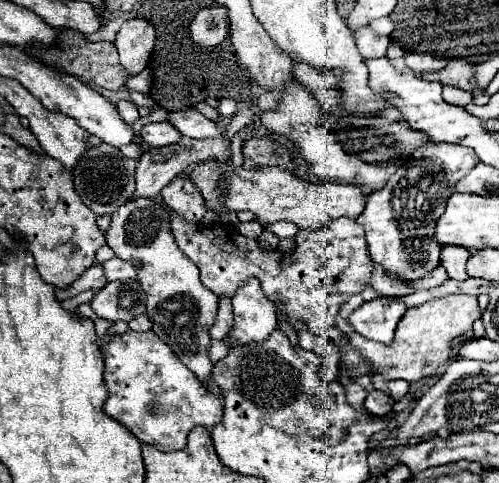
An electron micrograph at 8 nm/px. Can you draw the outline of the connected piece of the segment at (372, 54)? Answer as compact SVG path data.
M369 26L359 28L357 32L353 32L353 36L355 36L357 50L363 58L381 58L381 56L385 56L387 44L389 44L387 36L379 36Z

